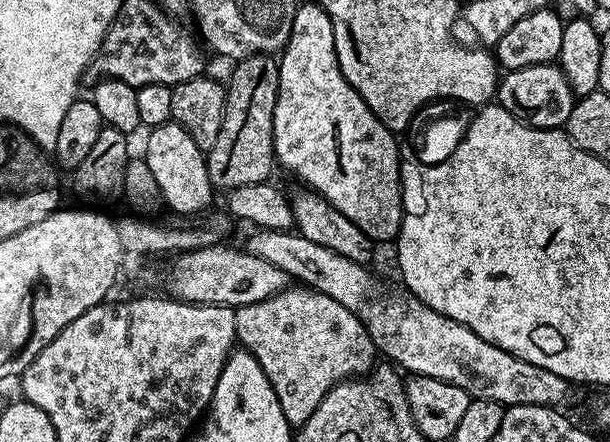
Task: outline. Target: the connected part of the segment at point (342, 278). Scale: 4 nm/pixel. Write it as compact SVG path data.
M256 230L245 243L245 249L257 257L265 257L265 261L273 261L296 284L304 287L312 287L314 291L320 291L323 295L333 297L349 313L356 315L365 325L369 337L373 341L376 352L383 355L384 360L390 361L396 368L402 369L411 375L424 375L425 377L437 377L437 381L449 381L449 385L457 385L457 389L465 389L472 399L484 398L485 401L499 402L504 408L517 405L537 405L538 407L562 408L562 403L571 399L573 384L570 379L557 377L557 373L549 373L549 369L541 369L541 365L533 365L473 333L465 325L453 321L449 317L439 315L429 305L425 305L417 296L411 294L406 287L386 283L378 279L364 264L357 261L349 261L349 257L341 257L341 253L333 253L333 249L325 249L325 245L317 245L313 241L305 241L294 230L289 231L265 231Z

